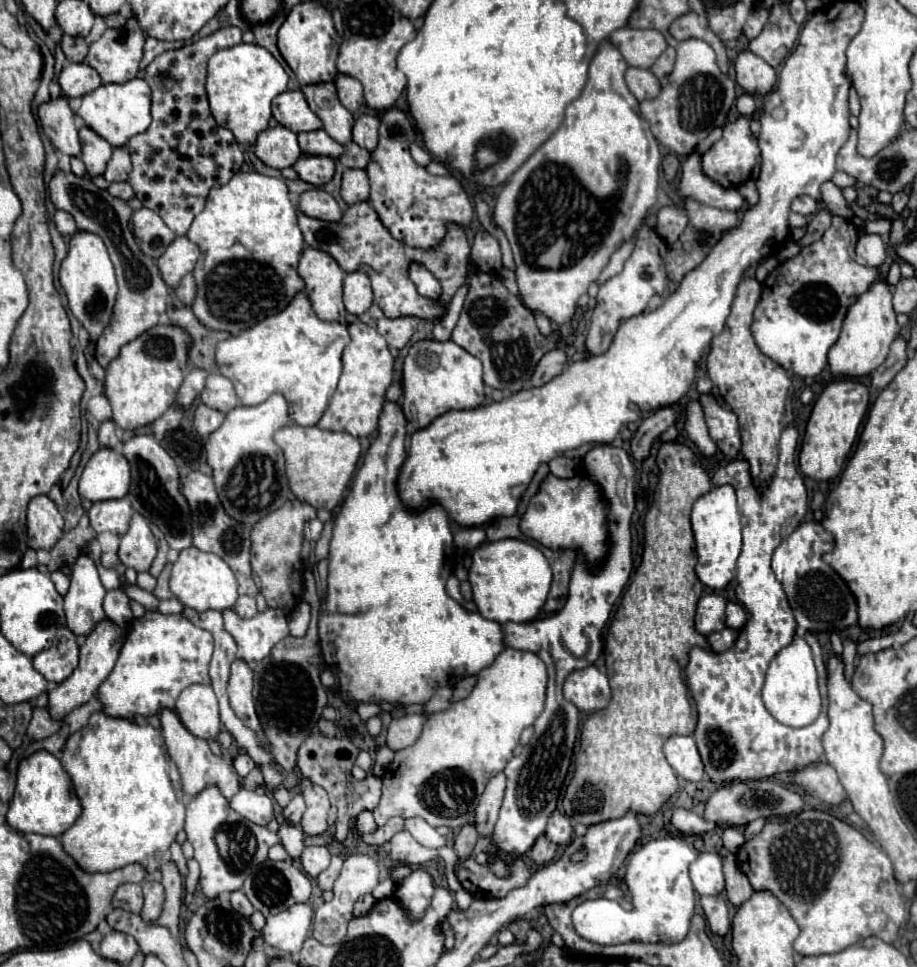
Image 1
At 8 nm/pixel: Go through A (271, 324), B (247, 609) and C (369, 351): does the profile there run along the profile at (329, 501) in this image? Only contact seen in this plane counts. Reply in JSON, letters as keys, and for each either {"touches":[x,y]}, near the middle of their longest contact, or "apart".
{"A":{"touches":[303,425]},"B":"apart","C":{"touches":[338,430]}}

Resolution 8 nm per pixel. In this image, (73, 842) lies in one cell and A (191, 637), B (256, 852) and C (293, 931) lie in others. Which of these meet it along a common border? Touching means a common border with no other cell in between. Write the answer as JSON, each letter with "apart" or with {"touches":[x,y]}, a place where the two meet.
{"A":{"touches":[118,717]},"B":{"touches":[185,814]},"C":"apart"}

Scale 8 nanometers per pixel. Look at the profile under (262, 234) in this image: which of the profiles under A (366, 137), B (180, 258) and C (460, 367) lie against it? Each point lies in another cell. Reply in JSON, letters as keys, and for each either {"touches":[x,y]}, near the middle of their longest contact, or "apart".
{"A":"apart","B":{"touches":[197,247]},"C":"apart"}

